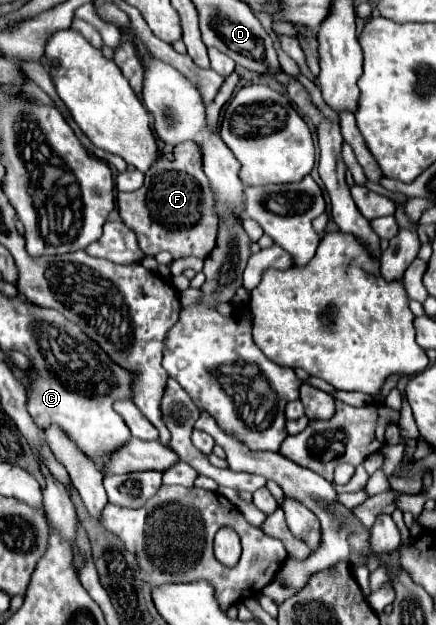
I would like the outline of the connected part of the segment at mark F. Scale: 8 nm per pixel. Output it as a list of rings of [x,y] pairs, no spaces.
[[[195,141],[179,143],[173,153],[175,153],[173,161],[167,161],[161,157],[145,173],[145,183],[141,189],[131,193],[119,193],[117,209],[121,219],[137,233],[139,247],[145,251],[145,255],[157,255],[161,251],[169,251],[173,259],[189,257],[189,255],[205,259],[209,251],[213,251],[215,247],[219,227],[217,227],[217,219],[213,219],[213,211],[209,211],[209,207],[213,207],[213,195],[209,195],[209,181],[205,179],[205,173],[203,173],[203,153]]]

